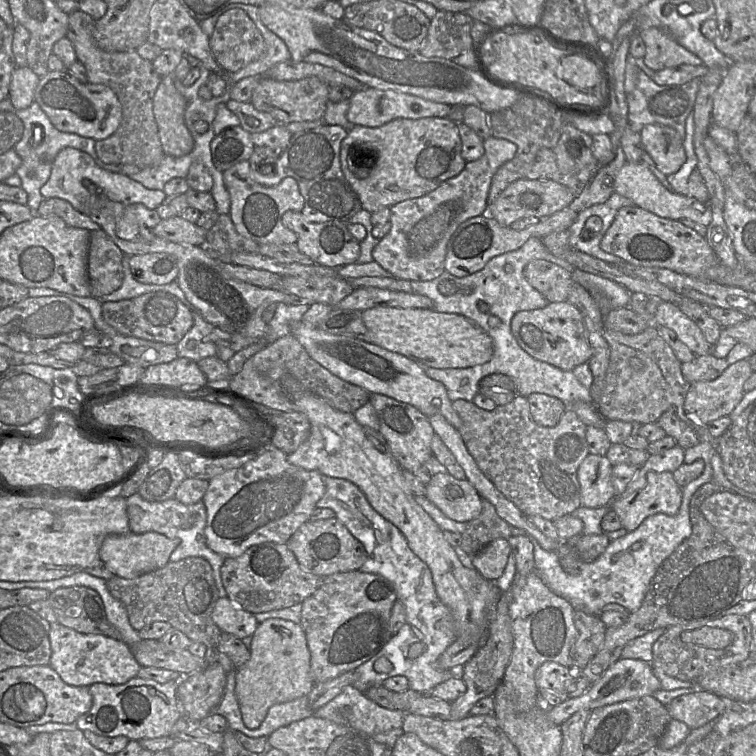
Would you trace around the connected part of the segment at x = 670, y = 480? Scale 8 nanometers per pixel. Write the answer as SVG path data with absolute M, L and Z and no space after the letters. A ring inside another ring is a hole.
M672 472L650 473L642 488L628 496L615 498L611 507L619 516L623 528L632 532L654 514L676 515L682 503L682 489Z

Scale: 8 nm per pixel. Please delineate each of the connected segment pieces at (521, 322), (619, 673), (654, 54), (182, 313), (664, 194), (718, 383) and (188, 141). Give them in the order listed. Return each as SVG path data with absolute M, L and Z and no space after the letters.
M567 301L551 302L537 310L519 311L511 322L512 334L519 346L533 358L564 371L588 362L592 355L580 311Z
M620 658L595 683L591 683L588 690L579 697L568 697L558 706L546 711L546 716L556 725L561 726L567 719L580 710L594 710L596 708L622 702L625 700L653 696L662 689L659 679L654 675L650 663L638 659Z
M651 27L638 32L645 43L645 65L653 71L676 67L681 64L702 65L702 60L680 45L666 31Z
M152 291L131 299L107 301L101 305L103 320L125 336L176 345L193 325L191 311L173 294Z
M626 162L615 175L613 189L614 192L632 200L635 205L662 218L672 220L687 218L704 226L708 226L712 221L710 200L704 203L693 197L668 190L650 171L648 166L642 162Z
M748 359L730 364L715 380L690 383L685 411L703 425L730 415L745 392L744 383L753 370Z
M171 76L162 77L153 97L152 110L165 155L181 157L194 148L193 137L185 123L186 106Z

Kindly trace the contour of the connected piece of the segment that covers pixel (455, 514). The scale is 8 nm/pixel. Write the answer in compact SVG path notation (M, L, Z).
M448 472L438 473L426 484L425 496L447 517L469 522L482 511L482 498L467 479L456 479Z

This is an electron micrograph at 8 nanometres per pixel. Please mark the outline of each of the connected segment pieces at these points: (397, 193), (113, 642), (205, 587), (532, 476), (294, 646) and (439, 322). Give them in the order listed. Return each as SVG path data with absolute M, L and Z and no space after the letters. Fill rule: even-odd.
M448 118L395 119L380 127L354 125L341 143L341 170L357 193L362 208L370 213L390 208L405 200L422 197L465 168L458 123ZM373 153L375 165L366 170L354 161L353 154Z
M50 623L51 657L49 666L71 686L91 686L94 683L124 684L138 677L139 663L131 647L119 639L104 635L83 634L59 623Z
M187 557L177 562L169 561L162 568L132 579L114 575L106 581L106 585L111 595L126 607L129 623L136 631L156 621L167 622L172 628L184 633L192 642L199 642L206 646L205 664L219 664L227 673L235 669L228 656L220 651L222 631L212 619L212 612L220 595L215 584L212 567L206 559L202 557Z
M516 395L512 402L497 406L491 411L479 408L474 402L463 399L452 401L452 406L462 421L458 432L479 469L526 516L538 515L555 521L582 506L578 469L589 454L587 426L571 408L566 409L556 426L544 427L534 421L528 397L522 395Z
M280 618L263 621L252 636L250 654L248 662L235 669L235 694L245 725L256 729L273 705L308 696L315 683L311 675L311 653L301 624Z
M376 306L361 312L369 342L406 356L427 368L468 368L488 362L494 353L493 340L464 316L437 312L433 308Z

